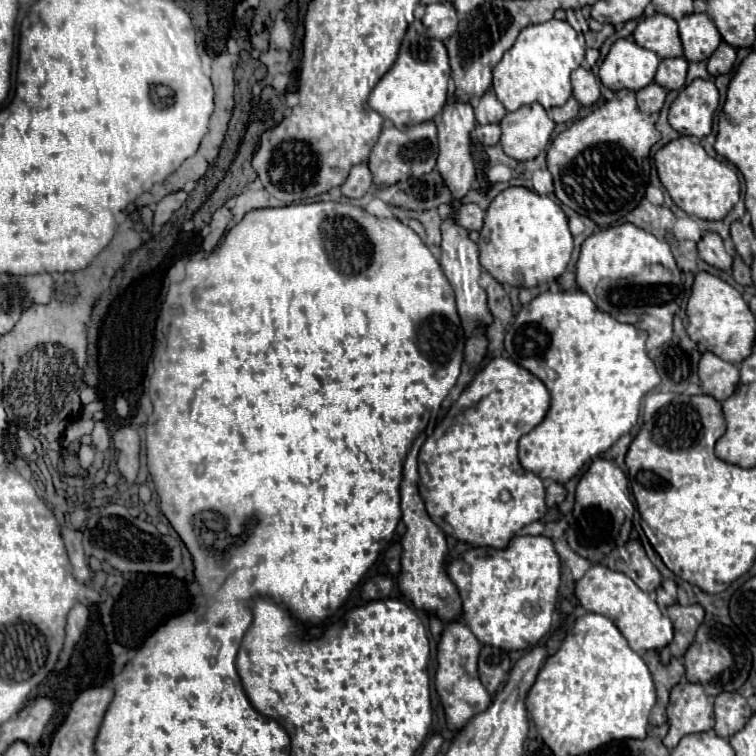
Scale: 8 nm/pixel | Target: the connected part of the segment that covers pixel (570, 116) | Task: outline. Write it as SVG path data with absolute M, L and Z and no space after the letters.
M569 98L563 106L557 106L557 108L551 108L549 110L549 118L555 122L555 124L565 124L565 122L571 122L575 120L579 114L579 102L575 98Z

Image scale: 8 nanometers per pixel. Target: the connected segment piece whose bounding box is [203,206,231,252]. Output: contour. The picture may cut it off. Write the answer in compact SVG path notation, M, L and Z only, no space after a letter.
M223 206L223 208L219 208L219 210L213 214L211 224L209 224L211 232L209 232L209 236L205 238L205 242L203 242L203 248L205 248L207 252L211 252L211 250L219 244L221 236L223 236L223 234L225 234L225 230L227 230L229 220L231 220L231 212L229 212L229 208L225 208L225 206Z

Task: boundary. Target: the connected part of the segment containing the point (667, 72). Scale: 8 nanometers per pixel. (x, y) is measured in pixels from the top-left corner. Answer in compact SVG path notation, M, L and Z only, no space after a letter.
M665 58L659 64L655 82L665 90L681 90L685 86L689 62L685 58Z

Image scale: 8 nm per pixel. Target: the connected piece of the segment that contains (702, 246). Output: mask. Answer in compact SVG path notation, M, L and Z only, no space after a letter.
M707 232L701 242L697 244L697 250L699 250L699 256L713 268L717 270L731 270L731 264L733 264L733 256L727 254L725 246L723 246L723 240L719 234L715 232Z

